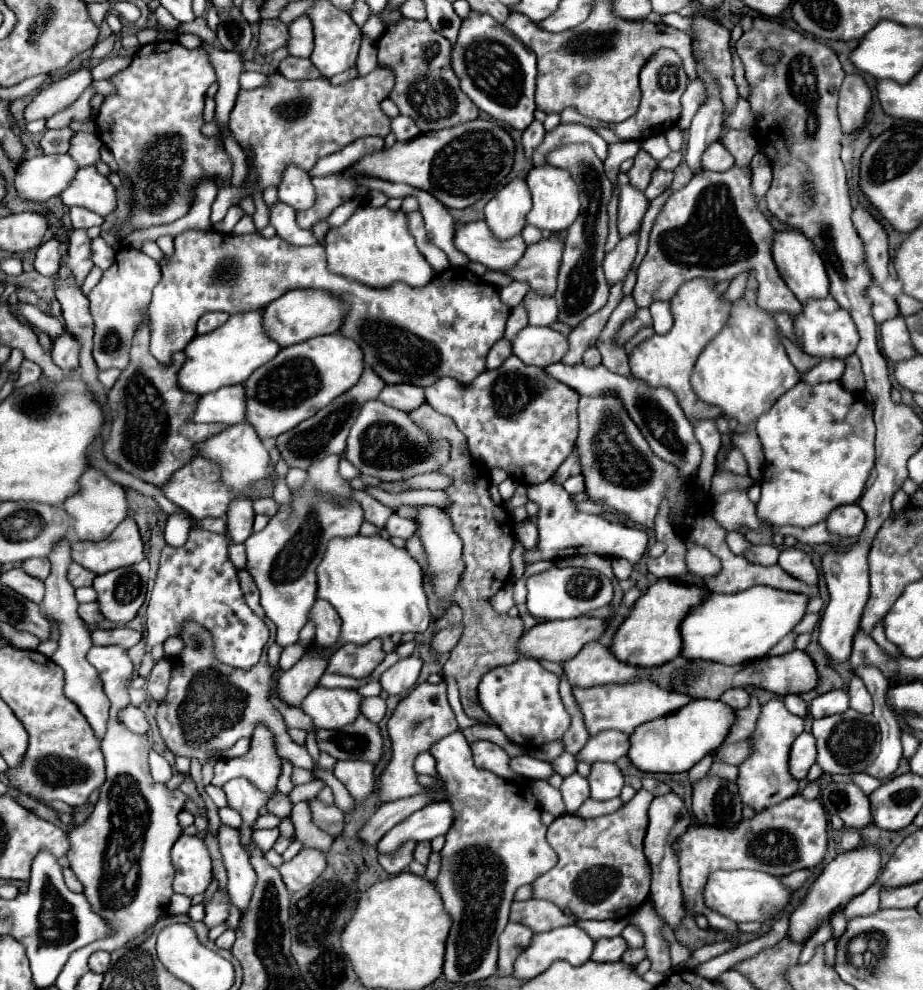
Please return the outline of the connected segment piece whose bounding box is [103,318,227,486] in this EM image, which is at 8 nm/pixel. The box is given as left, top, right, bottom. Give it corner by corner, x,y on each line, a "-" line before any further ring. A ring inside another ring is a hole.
145,318
139,328
133,348
131,362
117,380
117,384
107,394
107,404
111,410
111,430
103,444
103,454
111,464
117,464
121,470
151,482
155,486
165,486
173,472
183,468
195,458
193,448
209,436
225,430
225,424
195,424
193,412
199,402
199,394
183,392
177,384
177,374
185,364
185,354
177,352
169,366
157,364
149,352
149,320

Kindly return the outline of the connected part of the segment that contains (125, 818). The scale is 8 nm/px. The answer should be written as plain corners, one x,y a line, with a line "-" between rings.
93,646
87,654
87,660
95,670
99,672
99,678
103,680
103,690
107,698
111,700
111,718
107,734
101,742
101,752
105,756
107,764
107,778
101,786
99,802
95,804
93,814
79,826
73,828
69,838
69,868
77,876
77,880
85,886
85,896
99,916
103,916
109,926
115,928
115,932
125,932
125,928
135,928
135,942
139,936
143,936
161,916
167,914
169,900
173,894
173,864
171,864
171,846
181,836
179,826
179,812
189,802
189,796
181,790
169,790
165,784
153,784
149,776
149,762
147,754
151,750
151,742
145,736
135,736
125,726
117,722
117,712
129,704
127,684
133,676
133,662
127,656
127,650
121,646

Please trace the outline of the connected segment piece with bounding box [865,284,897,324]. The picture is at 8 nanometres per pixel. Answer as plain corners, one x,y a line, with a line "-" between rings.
871,284
865,294
871,300
873,318
875,318
877,324
881,324
881,320
889,320
889,316
897,314
897,302
895,302
895,298
889,296
889,294
885,294
879,286

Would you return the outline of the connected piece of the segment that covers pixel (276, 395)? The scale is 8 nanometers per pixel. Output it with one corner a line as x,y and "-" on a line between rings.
339,332
311,338
301,344
283,348
275,360
257,368
245,382
247,388
247,422
257,430
261,440
277,438
281,432
307,420
319,408
325,408
337,396
357,384
363,374
361,348

